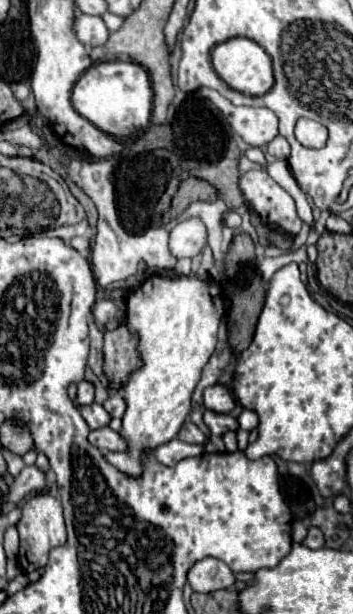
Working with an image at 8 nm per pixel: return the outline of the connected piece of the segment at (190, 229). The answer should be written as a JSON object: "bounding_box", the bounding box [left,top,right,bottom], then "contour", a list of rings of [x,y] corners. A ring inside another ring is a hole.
{"bounding_box":[171,217,207,257],"contour":[[[199,217],[179,221],[171,231],[171,253],[175,257],[195,257],[207,245],[207,229]]]}

